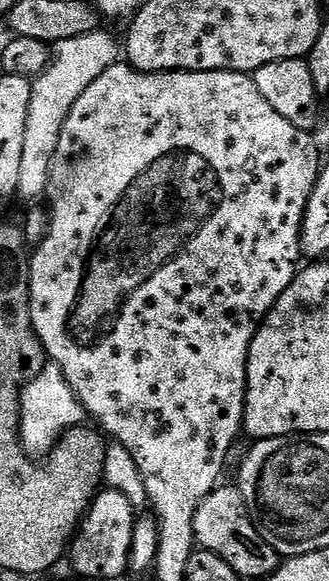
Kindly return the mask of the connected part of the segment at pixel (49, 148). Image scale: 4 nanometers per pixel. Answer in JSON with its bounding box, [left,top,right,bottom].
[18,28,120,204]

